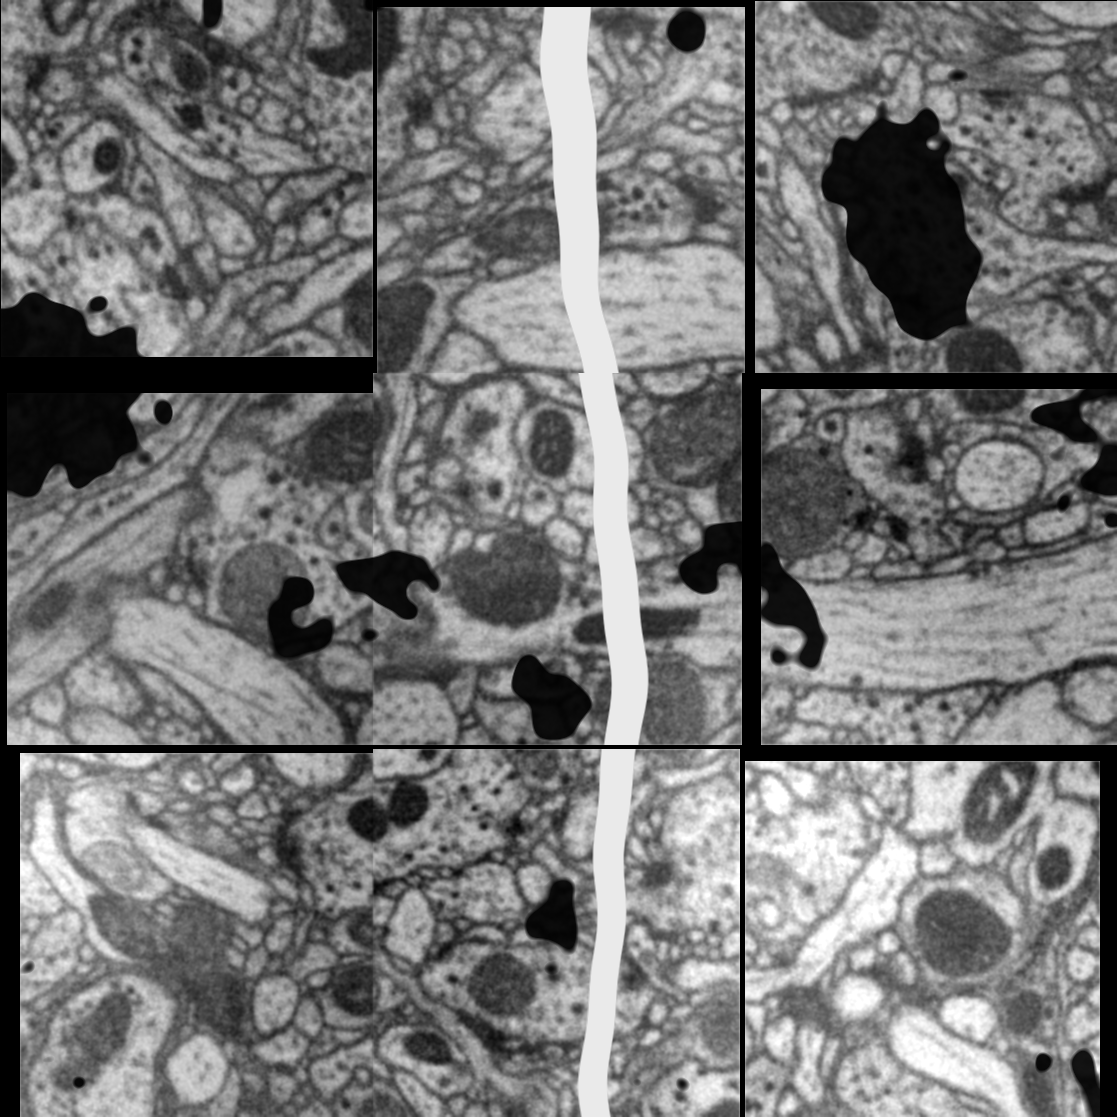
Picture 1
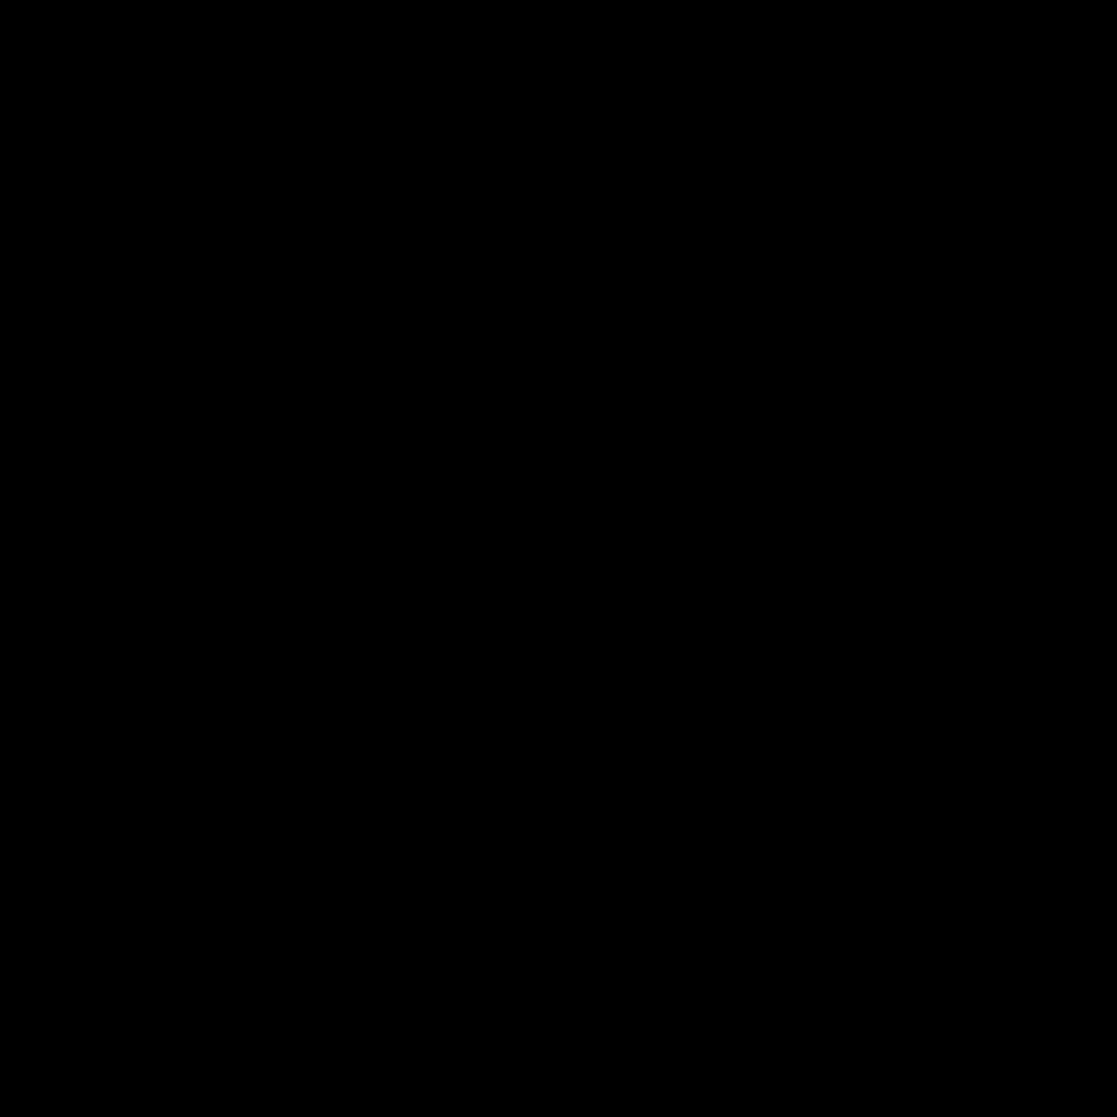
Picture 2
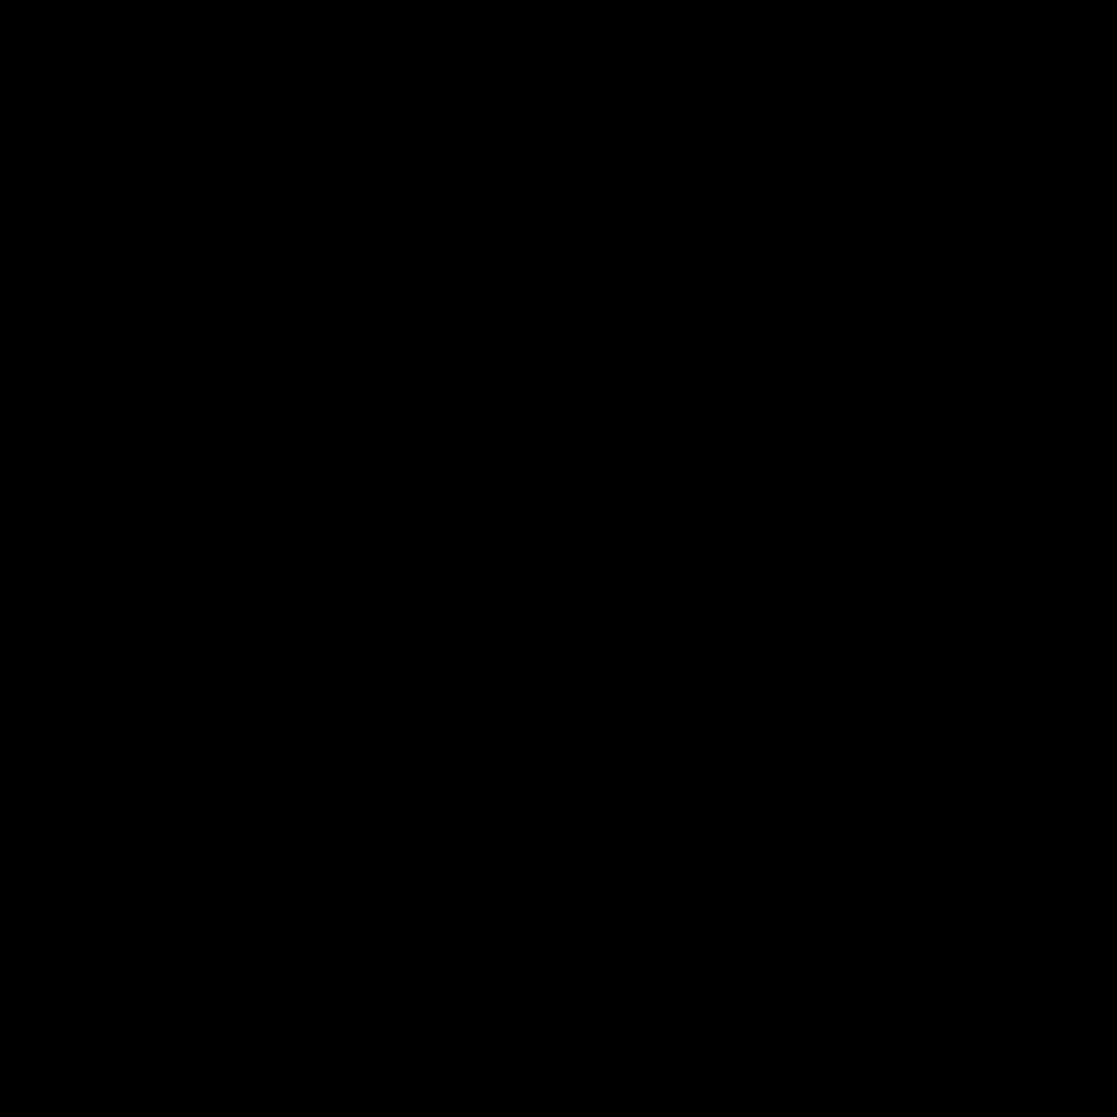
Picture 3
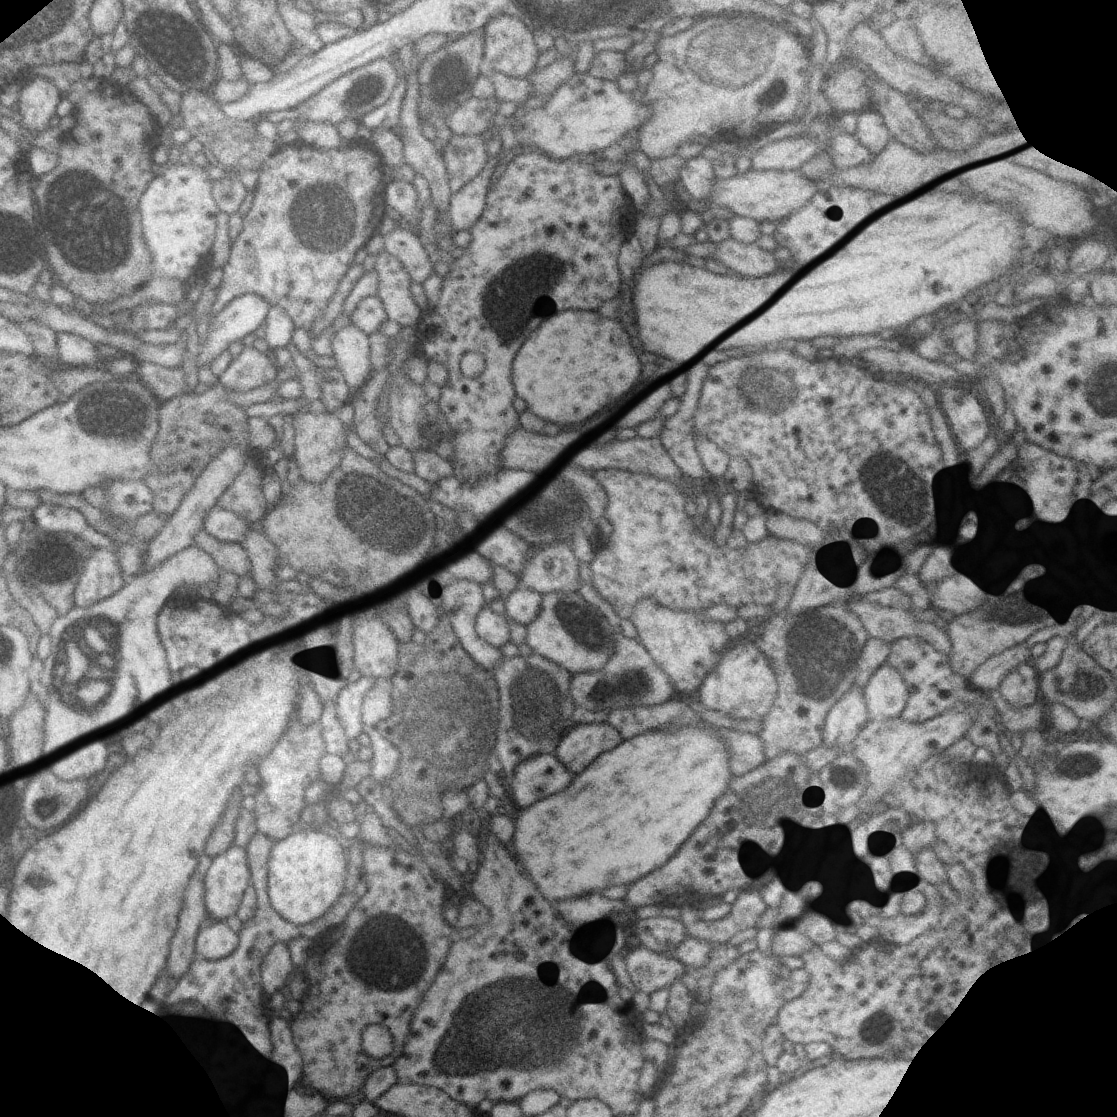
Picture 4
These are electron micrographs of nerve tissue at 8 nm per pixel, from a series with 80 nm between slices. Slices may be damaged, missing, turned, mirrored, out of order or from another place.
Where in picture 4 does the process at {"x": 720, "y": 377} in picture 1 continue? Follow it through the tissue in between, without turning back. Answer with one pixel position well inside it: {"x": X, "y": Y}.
{"x": 534, "y": 777}

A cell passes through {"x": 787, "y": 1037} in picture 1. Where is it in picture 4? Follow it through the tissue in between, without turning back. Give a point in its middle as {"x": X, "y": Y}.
{"x": 75, "y": 350}

